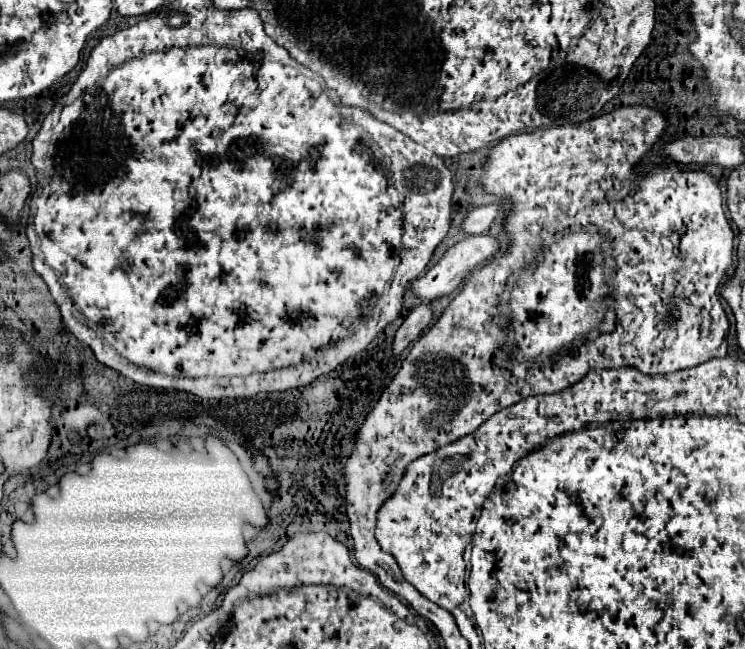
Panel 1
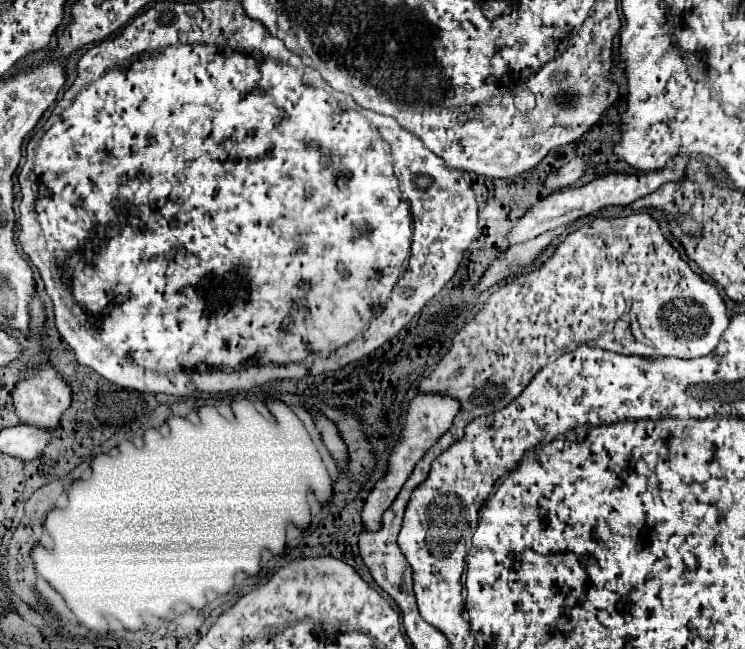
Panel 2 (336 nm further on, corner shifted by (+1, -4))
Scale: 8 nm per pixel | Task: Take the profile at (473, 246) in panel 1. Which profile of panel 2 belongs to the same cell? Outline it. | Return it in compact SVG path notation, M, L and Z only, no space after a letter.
M677 155L671 159L671 163L659 171L649 171L649 173L637 173L637 175L625 175L625 173L607 173L607 175L601 175L589 183L585 183L583 187L575 187L575 189L565 189L565 191L557 191L557 193L551 193L543 199L539 199L533 207L529 207L525 211L523 217L519 217L513 225L513 229L507 233L507 241L509 245L515 245L515 243L523 243L523 241L529 241L529 239L535 239L539 237L541 233L547 233L547 231L553 231L553 229L559 229L563 225L569 225L581 217L587 217L587 215L593 215L597 213L599 209L605 209L609 205L613 207L619 207L619 205L631 205L633 201L637 201L639 197L645 197L649 193L653 193L655 189L659 189L663 183L669 183L669 181L683 181L685 179L685 169L687 169L687 163L689 163L689 157L687 155Z

